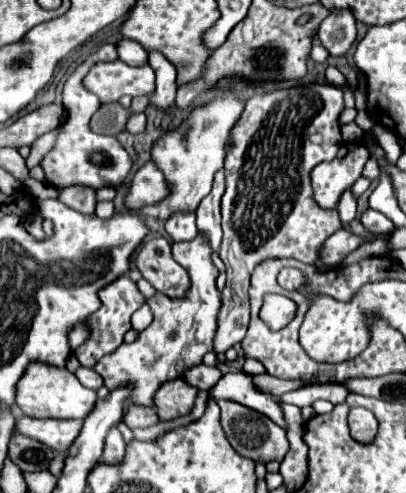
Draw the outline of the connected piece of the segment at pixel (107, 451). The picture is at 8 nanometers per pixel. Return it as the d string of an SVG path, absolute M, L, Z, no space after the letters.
M112 427L106 435L106 445L104 445L104 453L102 459L108 463L116 463L120 461L120 457L124 457L124 439L120 435L120 431L116 427Z

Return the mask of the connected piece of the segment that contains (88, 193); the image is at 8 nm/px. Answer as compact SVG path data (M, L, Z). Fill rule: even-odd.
M82 185L64 187L64 189L60 189L58 199L64 205L68 205L80 213L92 213L96 207L96 191L92 187L82 187Z

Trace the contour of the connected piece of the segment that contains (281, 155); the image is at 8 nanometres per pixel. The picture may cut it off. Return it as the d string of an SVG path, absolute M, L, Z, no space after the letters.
M298 83L286 89L274 89L254 95L244 109L240 125L234 129L234 147L224 161L226 193L222 197L222 231L220 259L226 265L226 287L222 289L222 305L218 311L218 329L214 337L214 353L226 353L240 343L248 329L250 305L248 287L250 275L262 261L268 259L298 259L308 265L316 265L322 257L324 241L336 233L342 223L338 209L322 209L310 195L310 169L314 163L332 161L340 149L340 125L338 117L344 109L342 89L330 83Z

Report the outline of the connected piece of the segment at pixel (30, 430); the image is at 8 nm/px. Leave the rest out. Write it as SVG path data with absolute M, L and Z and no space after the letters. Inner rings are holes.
M20 417L16 421L16 431L36 439L58 453L66 453L72 441L80 433L82 421L58 421L58 419L32 419Z

